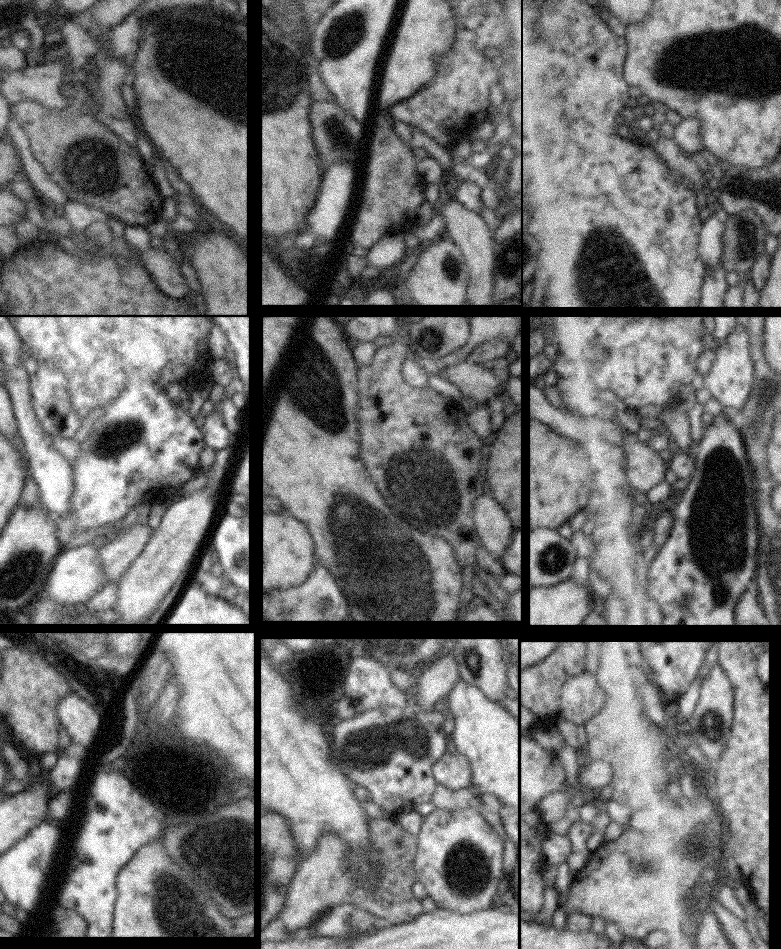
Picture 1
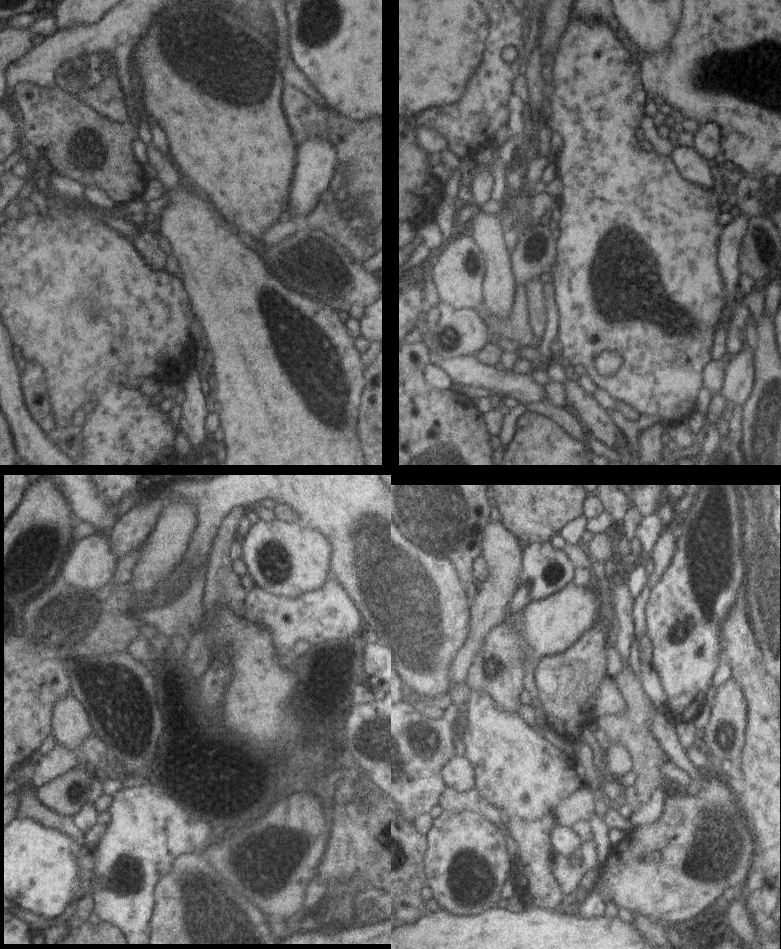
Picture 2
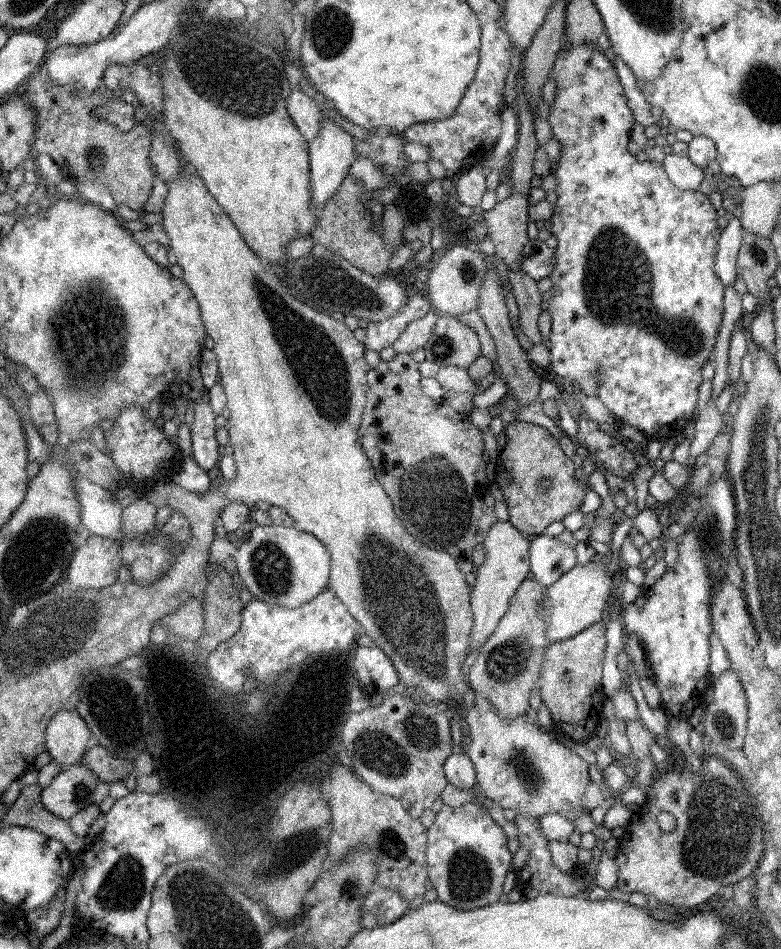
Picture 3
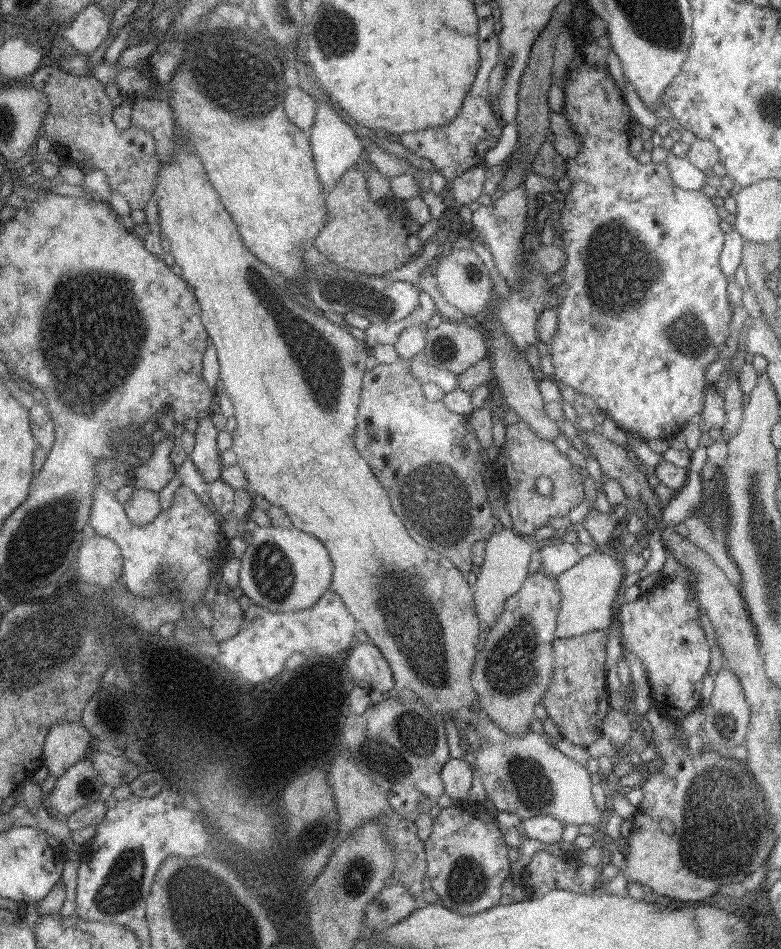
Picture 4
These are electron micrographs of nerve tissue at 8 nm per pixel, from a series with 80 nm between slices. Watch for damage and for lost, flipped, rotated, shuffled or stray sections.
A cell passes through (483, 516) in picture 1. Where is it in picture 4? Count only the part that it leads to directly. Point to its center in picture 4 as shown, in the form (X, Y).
(508, 556)

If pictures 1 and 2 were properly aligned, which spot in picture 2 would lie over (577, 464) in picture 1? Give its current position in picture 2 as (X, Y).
(579, 458)

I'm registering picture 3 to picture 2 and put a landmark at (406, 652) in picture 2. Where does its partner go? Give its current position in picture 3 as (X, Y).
(408, 642)

